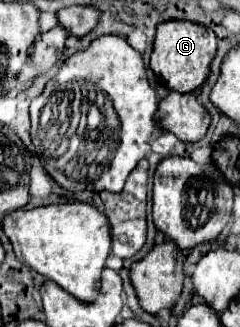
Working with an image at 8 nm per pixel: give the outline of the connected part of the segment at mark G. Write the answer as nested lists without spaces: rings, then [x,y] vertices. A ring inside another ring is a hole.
[[[171,19],[157,27],[155,49],[151,55],[151,69],[155,71],[155,75],[163,79],[165,87],[175,89],[179,93],[189,93],[205,83],[215,49],[217,49],[217,39],[209,27],[193,21]]]

